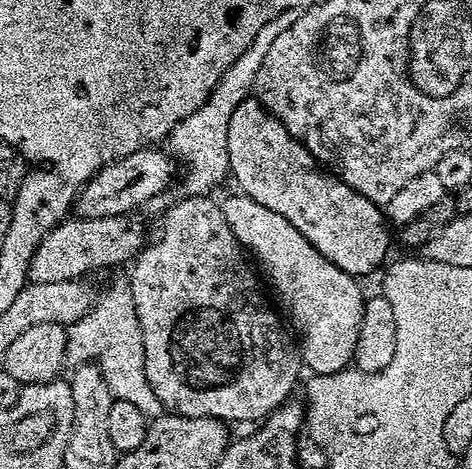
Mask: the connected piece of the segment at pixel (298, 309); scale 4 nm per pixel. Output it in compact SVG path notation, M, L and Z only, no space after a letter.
M236 194L223 199L221 212L227 217L227 225L231 225L231 233L238 243L254 260L257 258L261 262L281 302L280 310L287 319L289 314L288 322L291 327L293 322L302 364L315 375L333 375L346 370L353 363L355 341L365 308L366 296L361 295L361 287L357 284L360 282L327 261L327 257L287 221L287 217L279 217L279 213L267 209L267 205L259 205L259 201L247 194Z

